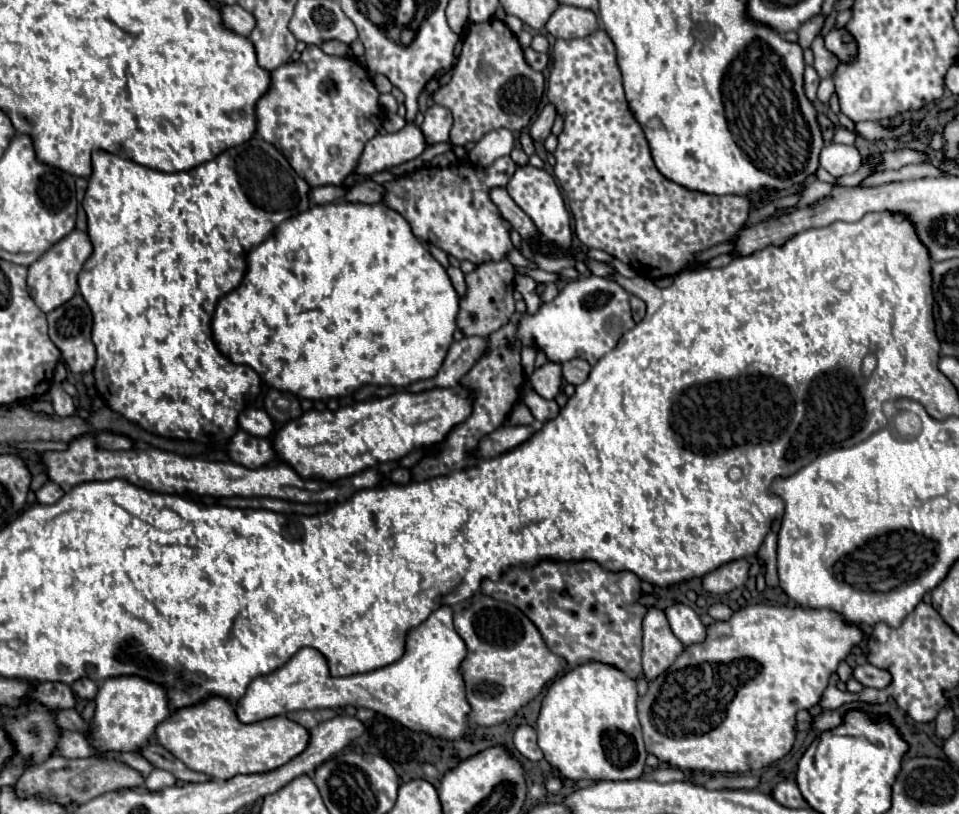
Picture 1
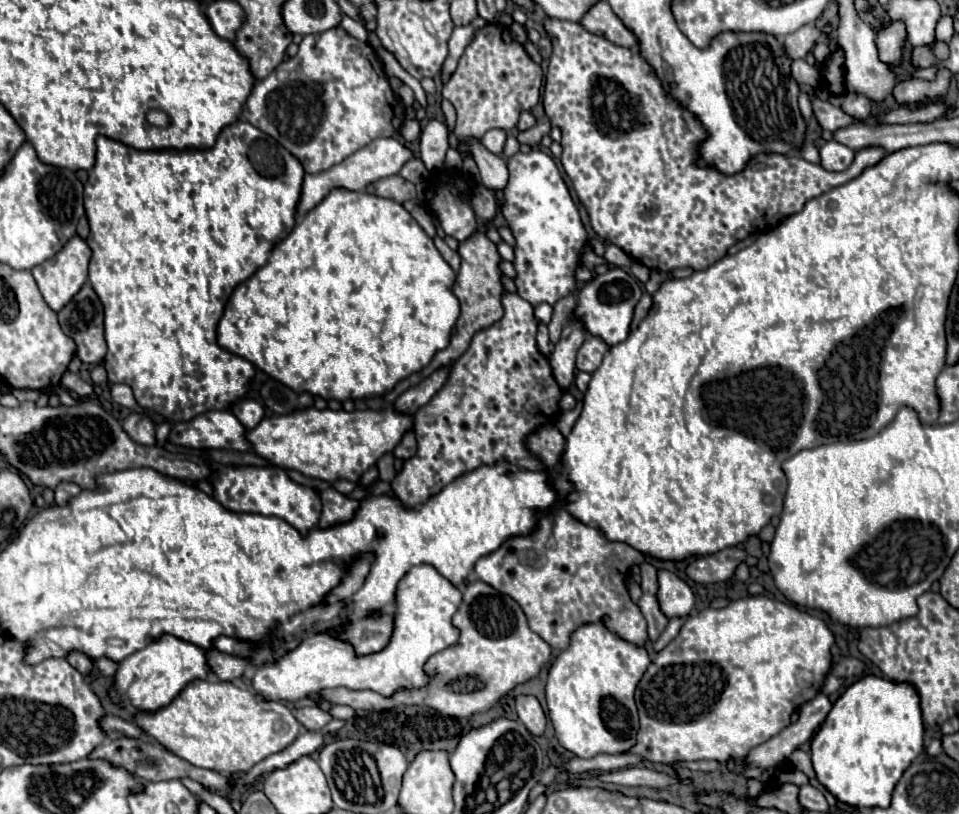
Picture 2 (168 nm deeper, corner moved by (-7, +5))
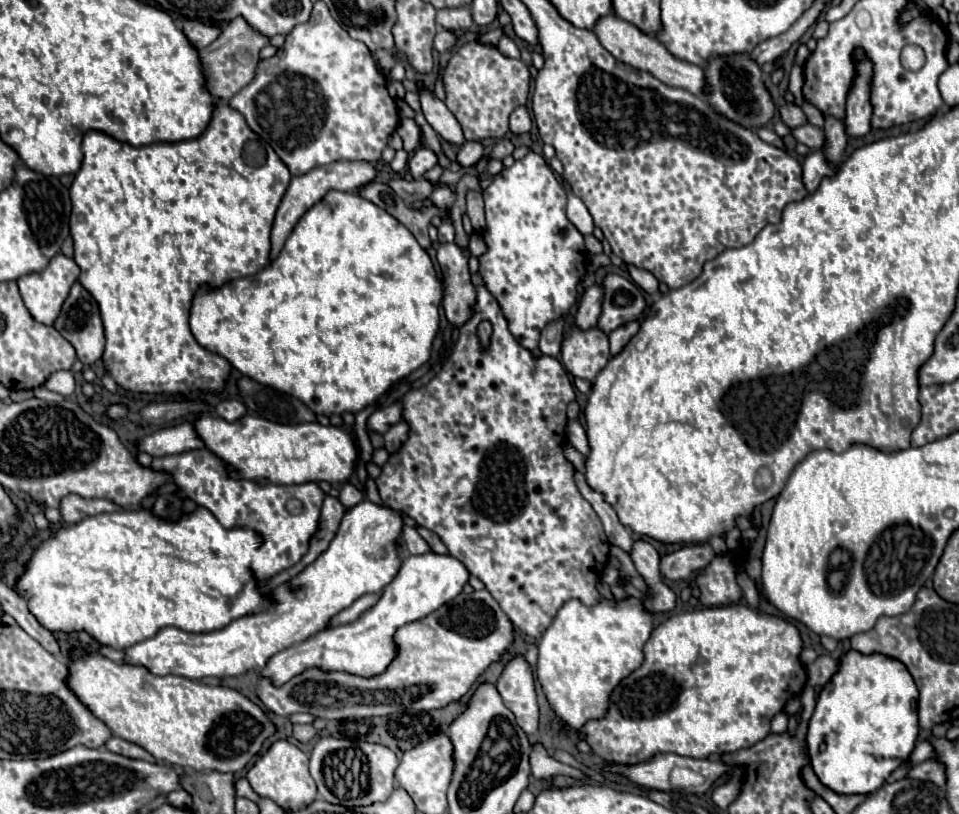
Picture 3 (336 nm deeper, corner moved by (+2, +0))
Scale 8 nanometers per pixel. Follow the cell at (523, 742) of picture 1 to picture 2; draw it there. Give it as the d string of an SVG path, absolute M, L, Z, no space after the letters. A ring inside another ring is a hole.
M518 696L516 712L532 736L544 736L548 720L546 720L546 714L544 714L540 702L534 696Z

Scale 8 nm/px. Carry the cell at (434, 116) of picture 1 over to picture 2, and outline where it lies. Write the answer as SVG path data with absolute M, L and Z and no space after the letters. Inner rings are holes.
M430 120L420 134L420 158L430 172L442 168L448 150L448 126L444 120Z

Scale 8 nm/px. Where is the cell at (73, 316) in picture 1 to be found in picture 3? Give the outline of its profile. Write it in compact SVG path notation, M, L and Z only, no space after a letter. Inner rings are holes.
M81 283L71 287L61 315L55 321L55 329L75 347L83 365L93 365L97 359L101 359L105 335L99 305Z

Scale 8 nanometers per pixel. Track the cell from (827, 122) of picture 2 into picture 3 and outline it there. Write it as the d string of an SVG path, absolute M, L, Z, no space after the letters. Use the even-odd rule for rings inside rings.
M787 103L787 105L779 107L779 115L781 115L783 123L785 123L787 127L791 127L791 129L797 127L797 125L805 125L805 123L807 123L803 111L801 111L797 105L793 105L793 103Z

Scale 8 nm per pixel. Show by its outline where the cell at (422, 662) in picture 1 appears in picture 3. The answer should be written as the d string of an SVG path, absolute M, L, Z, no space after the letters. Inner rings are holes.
M433 551L423 555L409 555L405 557L397 577L383 589L383 597L377 601L377 605L363 613L355 623L319 631L307 641L273 655L263 667L263 675L271 677L275 685L283 685L307 667L347 671L363 677L383 673L393 659L393 653L397 653L397 647L393 645L393 633L397 627L409 621L417 621L429 615L433 609L439 609L441 605L455 599L463 591L463 585L469 581L469 575L469 569L451 555L439 555Z

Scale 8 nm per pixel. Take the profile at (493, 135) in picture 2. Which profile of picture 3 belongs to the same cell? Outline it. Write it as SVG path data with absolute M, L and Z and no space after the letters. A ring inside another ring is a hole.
M465 141L465 143L459 147L457 163L463 165L463 167L471 167L471 165L475 165L481 157L483 157L483 145L481 145L479 141Z

